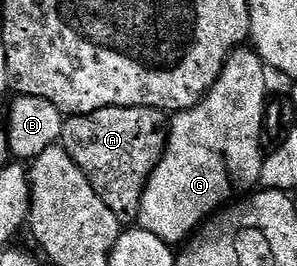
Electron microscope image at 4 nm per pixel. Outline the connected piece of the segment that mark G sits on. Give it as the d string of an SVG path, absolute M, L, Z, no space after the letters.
M255 48L234 50L228 56L222 75L218 75L212 90L193 109L184 109L171 118L168 146L144 189L139 228L158 235L158 239L170 246L179 246L187 242L213 214L260 185L260 172L266 156L265 150L260 150L260 136L264 133L264 104L270 101L264 68L265 63Z

